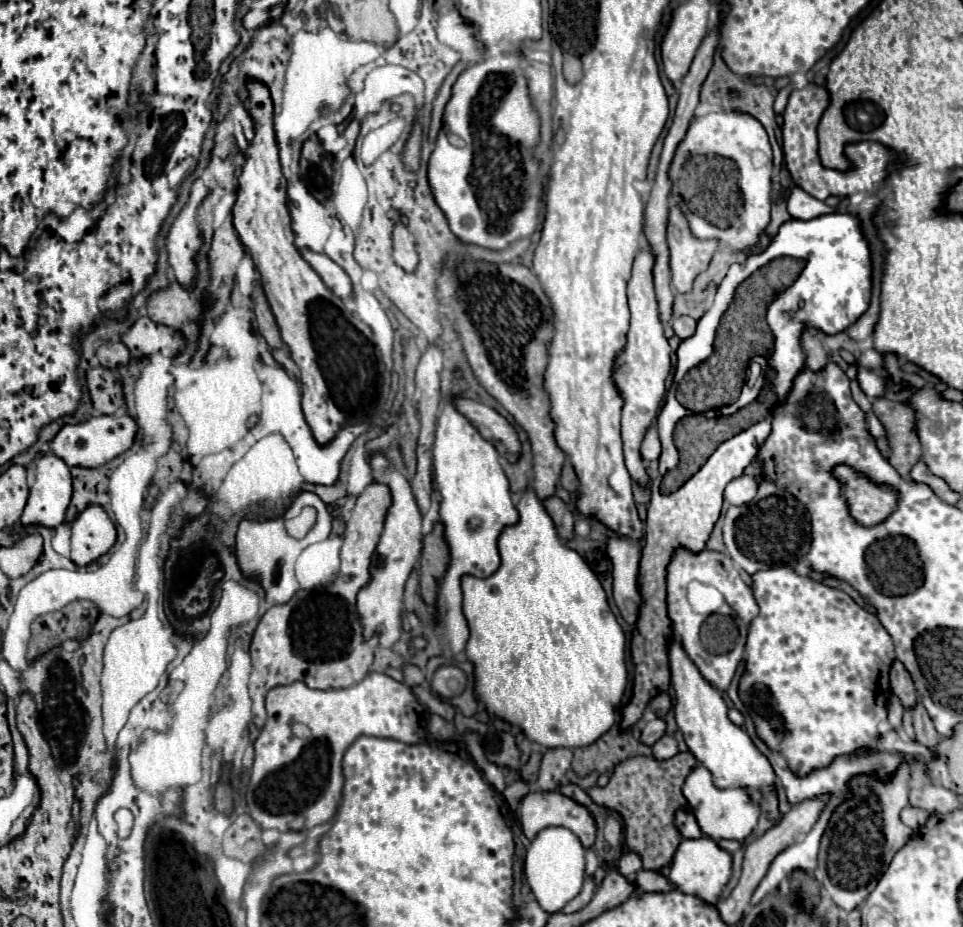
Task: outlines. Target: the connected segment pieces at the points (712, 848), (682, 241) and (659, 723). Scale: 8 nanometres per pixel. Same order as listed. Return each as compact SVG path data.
M700 837L700 839L684 839L674 855L674 863L672 869L668 873L670 883L682 891L682 893L690 893L690 895L698 895L708 903L716 903L722 887L730 881L732 875L732 857L728 851L720 849L718 843L710 837Z
M678 207L668 209L666 243L670 251L670 273L674 287L682 293L690 291L692 279L700 271L704 271L704 267L708 267L718 243L692 239L692 233L688 231L688 223Z
M650 719L644 729L642 729L642 737L640 737L640 743L652 747L666 731L666 723L662 719Z

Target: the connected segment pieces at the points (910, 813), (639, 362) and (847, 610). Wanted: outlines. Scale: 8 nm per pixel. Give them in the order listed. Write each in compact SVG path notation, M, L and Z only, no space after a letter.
M904 807L902 809L902 813L900 813L900 819L902 819L902 823L904 825L908 825L908 827L912 827L912 829L918 829L918 827L922 827L924 823L926 823L926 819L930 817L930 813L928 811L924 811L924 809L916 809L916 807Z
M648 243L642 245L634 259L632 267L632 279L628 281L628 305L630 305L630 331L628 331L628 343L624 351L618 355L616 367L614 367L614 383L618 385L624 407L622 407L622 441L624 441L624 457L626 467L632 475L632 479L640 485L648 483L646 465L640 459L640 439L644 437L644 431L652 425L652 421L658 415L660 401L666 393L666 377L670 373L670 345L662 333L662 323L658 319L658 303L654 297L654 283L652 283L652 269L654 269L654 253Z
M776 567L776 569L764 569L764 571L756 571L752 577L752 593L754 599L760 607L758 617L750 623L748 627L748 639L746 639L746 667L744 673L740 677L740 685L738 685L738 695L744 703L744 707L748 709L754 727L756 727L756 735L768 745L768 749L778 751L786 763L788 769L798 775L798 777L806 777L810 771L814 769L822 769L828 767L838 755L852 755L862 747L872 747L878 739L878 725L882 721L888 721L888 699L890 699L890 681L888 681L888 671L892 667L892 663L896 661L894 655L894 645L892 645L892 637L888 635L888 631L884 631L882 623L878 621L878 617L870 611L866 611L864 607L860 607L850 595L846 595L844 591L838 589L830 589L824 587L818 581L812 581L808 577L802 577L798 573L794 573L790 567Z

